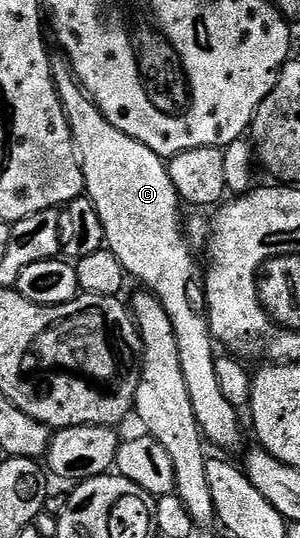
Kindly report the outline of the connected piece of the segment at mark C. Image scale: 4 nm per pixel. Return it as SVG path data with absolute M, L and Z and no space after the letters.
M65 56L50 57L50 73L58 91L64 114L82 159L85 195L100 214L100 226L104 230L105 247L120 262L127 277L136 279L153 293L168 310L172 318L172 330L176 334L176 346L180 350L180 370L184 370L184 382L188 385L188 398L192 398L192 410L196 410L196 422L203 437L218 448L238 448L242 444L242 420L239 409L224 398L220 382L216 378L218 356L216 341L210 333L210 321L201 311L194 309L190 301L190 283L194 280L194 256L190 244L182 233L182 212L178 191L172 186L167 161L156 155L144 142L128 138L90 99Z

